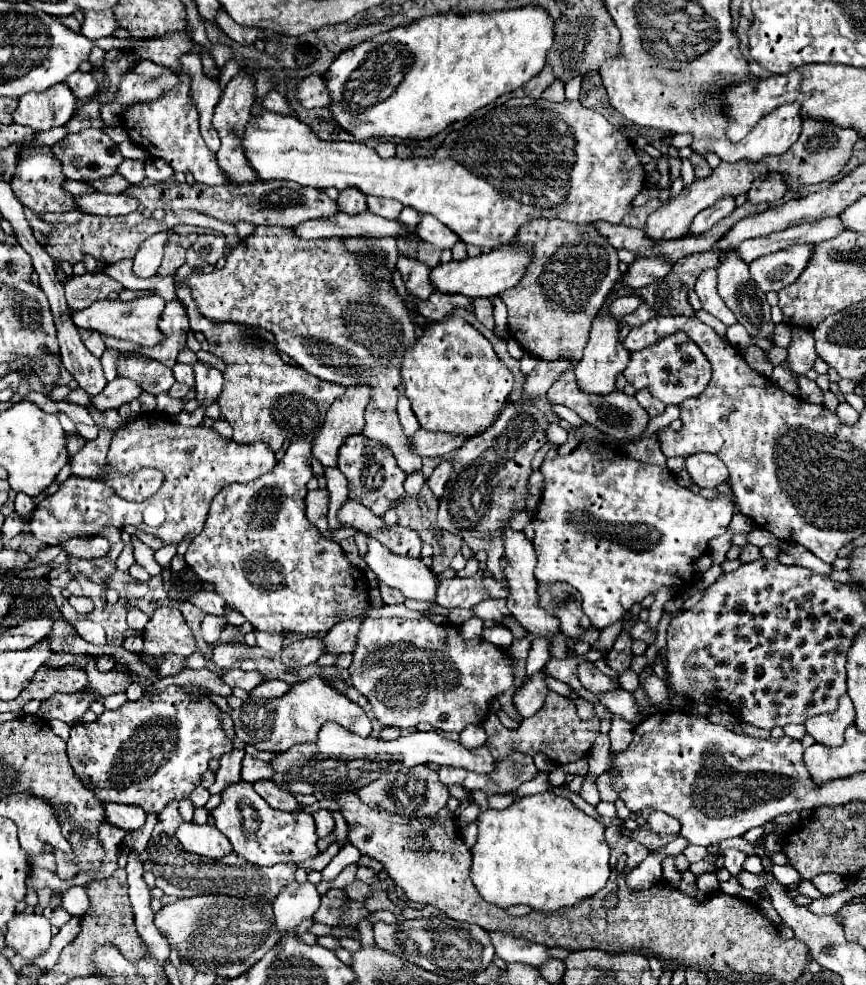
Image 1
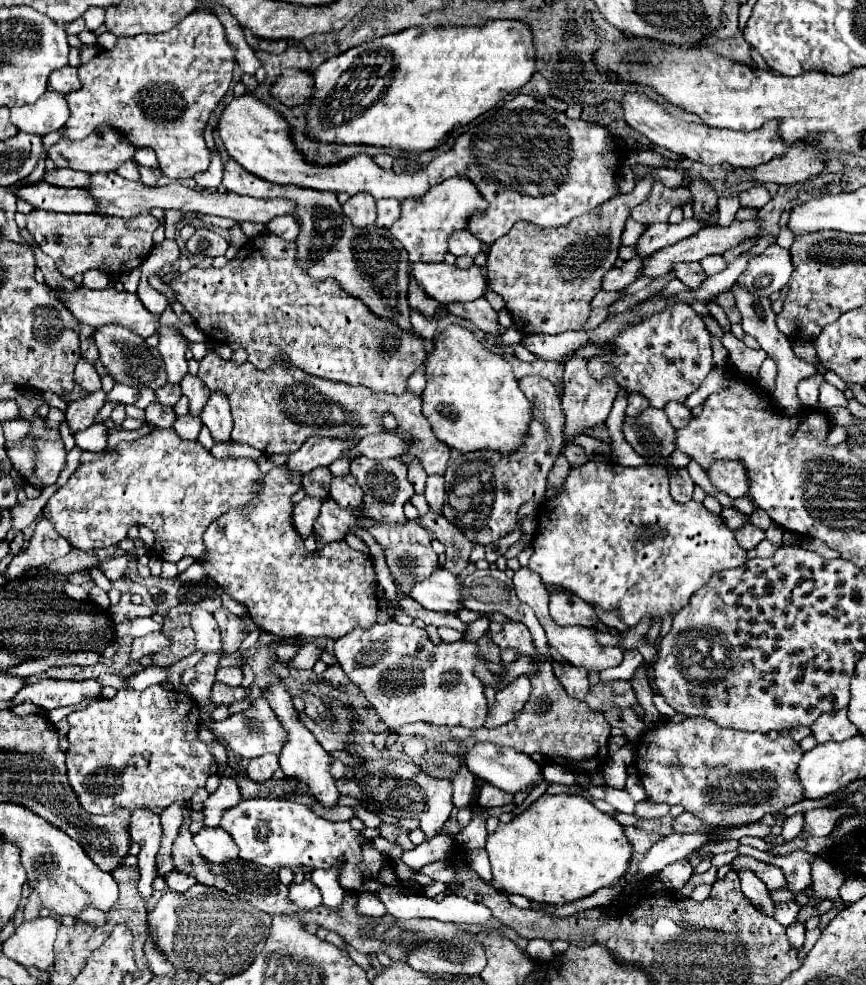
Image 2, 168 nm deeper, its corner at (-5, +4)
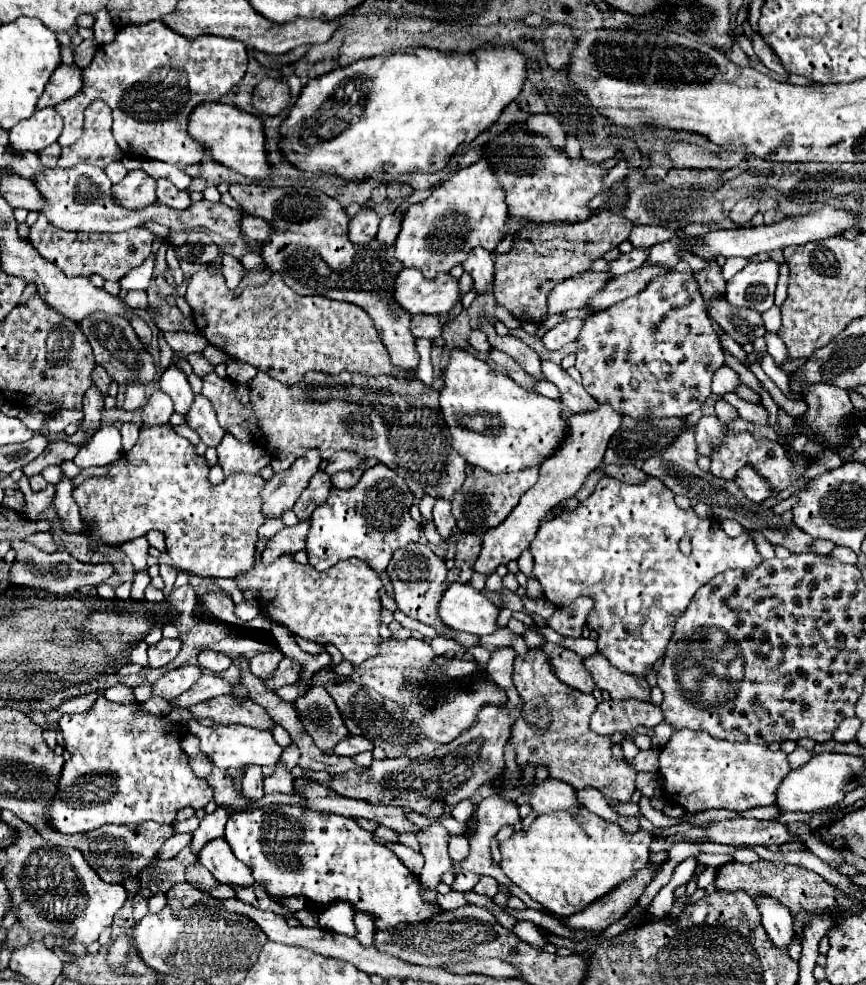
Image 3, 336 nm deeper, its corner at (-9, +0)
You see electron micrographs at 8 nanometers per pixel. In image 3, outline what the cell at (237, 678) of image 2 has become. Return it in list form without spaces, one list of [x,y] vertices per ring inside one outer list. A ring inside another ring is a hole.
[[[204,674],[198,678],[198,682],[190,690],[186,690],[176,700],[172,700],[172,706],[174,708],[192,708],[194,704],[212,700],[222,694],[228,694],[228,682],[224,682],[216,674]]]

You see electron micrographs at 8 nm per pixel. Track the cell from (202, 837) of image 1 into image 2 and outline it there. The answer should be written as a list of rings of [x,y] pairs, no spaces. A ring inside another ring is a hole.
[[[216,826],[216,828],[202,828],[198,834],[194,834],[194,844],[198,846],[200,854],[210,862],[228,862],[238,858],[238,848],[232,836]]]

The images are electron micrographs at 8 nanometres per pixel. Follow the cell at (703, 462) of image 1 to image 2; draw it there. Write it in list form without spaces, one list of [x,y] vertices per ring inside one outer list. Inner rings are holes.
[[[716,460],[706,470],[712,486],[718,492],[728,494],[730,498],[746,496],[748,492],[748,476],[744,472],[744,464],[732,462],[732,460]]]

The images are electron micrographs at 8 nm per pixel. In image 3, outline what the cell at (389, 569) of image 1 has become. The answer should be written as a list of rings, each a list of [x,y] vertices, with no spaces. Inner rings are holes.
[[[450,584],[440,602],[440,618],[446,626],[474,636],[498,630],[498,608],[470,584]]]

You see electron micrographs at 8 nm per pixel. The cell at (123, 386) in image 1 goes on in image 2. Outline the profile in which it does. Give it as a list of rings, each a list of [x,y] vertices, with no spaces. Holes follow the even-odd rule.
[[[98,390],[98,392],[86,394],[84,398],[68,404],[66,420],[68,420],[68,424],[70,424],[72,434],[94,424],[96,416],[98,416],[98,412],[100,412],[100,408],[102,408],[102,404],[106,402],[106,396],[108,396],[108,392]]]

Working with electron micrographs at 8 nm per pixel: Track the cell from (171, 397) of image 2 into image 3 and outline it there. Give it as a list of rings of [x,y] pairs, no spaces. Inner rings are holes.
[[[154,392],[146,406],[142,408],[142,428],[150,428],[150,426],[162,426],[170,420],[170,416],[174,414],[172,408],[172,400],[170,396],[164,396],[164,392]]]

